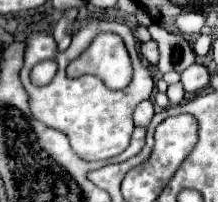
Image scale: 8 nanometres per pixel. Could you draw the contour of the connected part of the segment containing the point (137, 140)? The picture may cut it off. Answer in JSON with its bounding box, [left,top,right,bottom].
[107,127,145,163]

